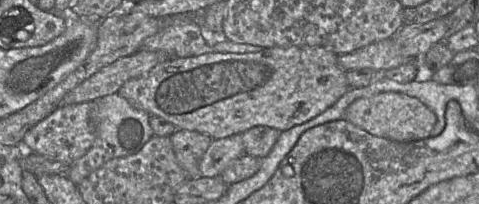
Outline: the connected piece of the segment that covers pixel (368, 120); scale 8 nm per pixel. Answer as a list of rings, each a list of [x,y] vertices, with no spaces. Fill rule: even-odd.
[[[386,92],[355,100],[346,108],[344,120],[374,136],[397,142],[410,142],[429,138],[437,118],[417,98],[403,93]]]

